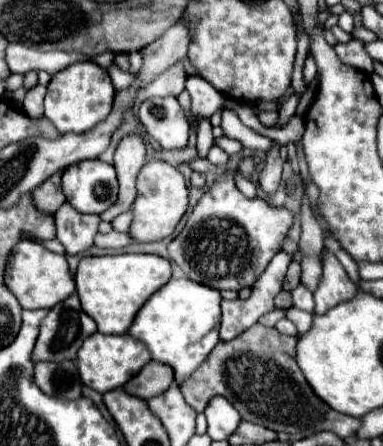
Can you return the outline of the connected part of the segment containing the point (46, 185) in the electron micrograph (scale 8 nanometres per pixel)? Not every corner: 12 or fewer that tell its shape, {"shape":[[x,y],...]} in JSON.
{"shape":[[53,174],[33,190],[33,204],[43,214],[55,214],[65,202],[61,174]]}

